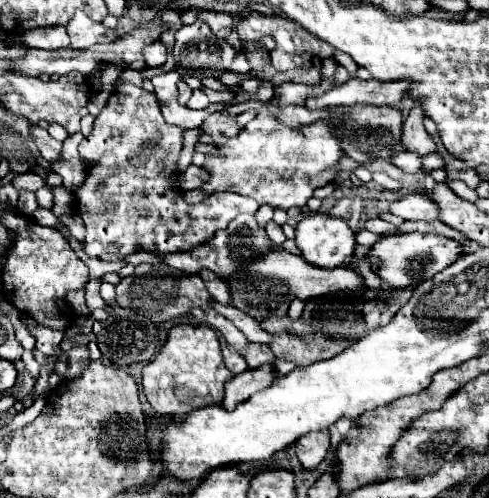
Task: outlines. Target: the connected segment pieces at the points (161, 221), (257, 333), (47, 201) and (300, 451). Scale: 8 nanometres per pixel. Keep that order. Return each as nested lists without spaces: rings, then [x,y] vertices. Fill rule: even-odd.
[[[116,83],[116,91],[110,95],[108,105],[102,109],[102,113],[96,117],[92,133],[84,137],[78,147],[80,155],[88,163],[92,163],[92,169],[88,171],[82,189],[74,193],[78,201],[78,215],[84,219],[88,231],[86,243],[82,243],[86,253],[98,257],[102,253],[130,255],[140,249],[148,253],[184,251],[204,241],[210,241],[216,235],[216,231],[226,229],[236,215],[240,213],[254,215],[258,211],[258,203],[254,203],[254,199],[246,199],[234,193],[216,193],[206,197],[198,205],[188,205],[182,199],[182,191],[178,187],[176,163],[180,149],[182,149],[182,129],[168,125],[164,121],[156,95],[132,83]]]
[[[212,301],[212,307],[214,307],[218,313],[222,313],[226,319],[230,319],[230,321],[246,335],[248,341],[264,343],[264,345],[272,341],[270,333],[262,331],[262,329],[260,329],[260,323],[258,323],[254,317],[250,317],[250,315],[246,315],[246,313],[242,313],[242,311],[238,311],[236,307],[222,305],[222,303],[216,303],[216,301]]]
[[[44,185],[42,189],[36,191],[36,199],[38,199],[38,205],[44,207],[44,209],[52,209],[54,203],[52,203],[52,189],[50,185]]]
[[[326,429],[306,433],[294,443],[298,461],[302,463],[304,469],[318,467],[320,461],[324,461],[326,453],[328,453],[328,447],[330,447],[330,435],[328,435]]]

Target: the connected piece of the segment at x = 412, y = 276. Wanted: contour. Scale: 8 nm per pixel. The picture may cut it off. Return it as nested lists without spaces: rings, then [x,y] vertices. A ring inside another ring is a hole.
[[[404,233],[404,235],[386,237],[386,239],[380,239],[378,243],[374,243],[366,261],[378,265],[376,273],[380,275],[380,279],[386,285],[390,285],[394,289],[402,289],[402,287],[410,287],[410,285],[418,285],[422,281],[428,281],[430,277],[434,277],[436,273],[440,273],[442,269],[446,269],[448,265],[458,261],[458,257],[462,253],[464,253],[462,245],[454,239],[444,237],[444,235],[438,235],[438,233]]]

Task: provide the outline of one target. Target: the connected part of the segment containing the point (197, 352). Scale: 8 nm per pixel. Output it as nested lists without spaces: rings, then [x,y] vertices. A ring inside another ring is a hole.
[[[176,325],[168,333],[168,341],[162,347],[162,351],[156,355],[154,361],[150,361],[142,371],[142,389],[152,405],[154,411],[160,415],[184,415],[190,409],[214,405],[224,399],[224,383],[232,379],[232,373],[226,369],[220,353],[220,341],[216,337],[216,331],[200,325]],[[176,389],[186,389],[196,393],[196,401],[182,403],[176,397]]]

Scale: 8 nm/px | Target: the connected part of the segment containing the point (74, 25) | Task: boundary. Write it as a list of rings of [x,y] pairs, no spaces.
[[[84,11],[74,13],[66,25],[66,31],[70,33],[72,49],[88,49],[94,43],[110,43],[116,39],[114,31],[106,29],[102,23],[92,21]]]

